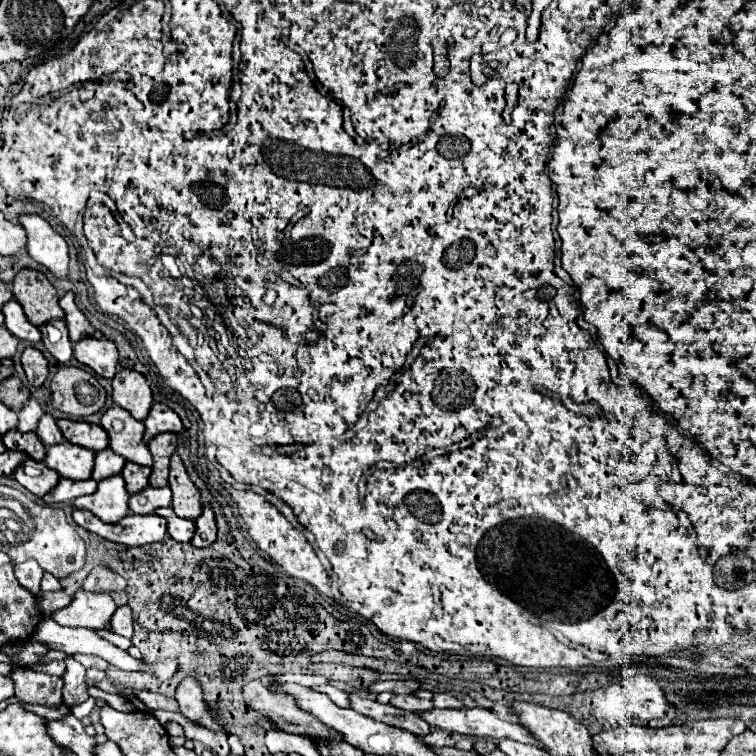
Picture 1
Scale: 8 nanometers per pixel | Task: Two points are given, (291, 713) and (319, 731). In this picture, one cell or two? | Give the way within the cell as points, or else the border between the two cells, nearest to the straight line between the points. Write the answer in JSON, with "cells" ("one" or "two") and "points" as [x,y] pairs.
{"cells":"one","points":[[305,724]]}

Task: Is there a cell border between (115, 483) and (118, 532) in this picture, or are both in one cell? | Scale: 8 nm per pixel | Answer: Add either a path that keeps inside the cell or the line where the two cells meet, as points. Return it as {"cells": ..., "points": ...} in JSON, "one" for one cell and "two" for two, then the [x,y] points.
{"cells":"two","points":[[74,508],[90,511],[90,513],[96,515],[104,523],[119,523],[130,513]]}

